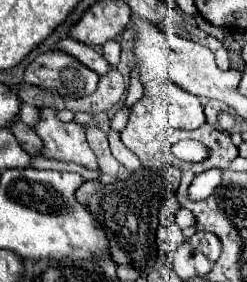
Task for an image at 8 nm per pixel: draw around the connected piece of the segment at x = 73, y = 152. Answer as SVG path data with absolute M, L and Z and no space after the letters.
M50 106L40 108L40 120L30 126L44 142L40 154L42 158L74 162L88 170L98 170L94 152L90 150L84 134L84 126L78 122L58 120L58 110Z

